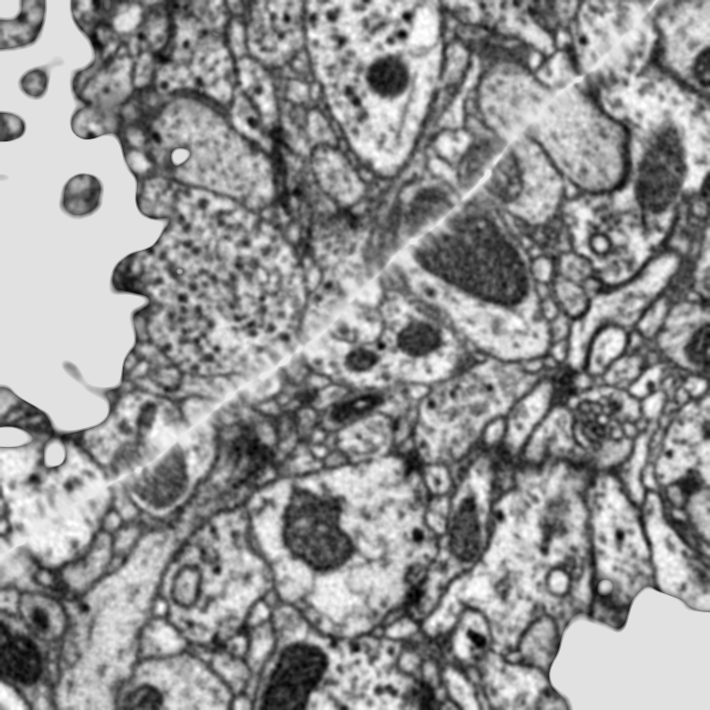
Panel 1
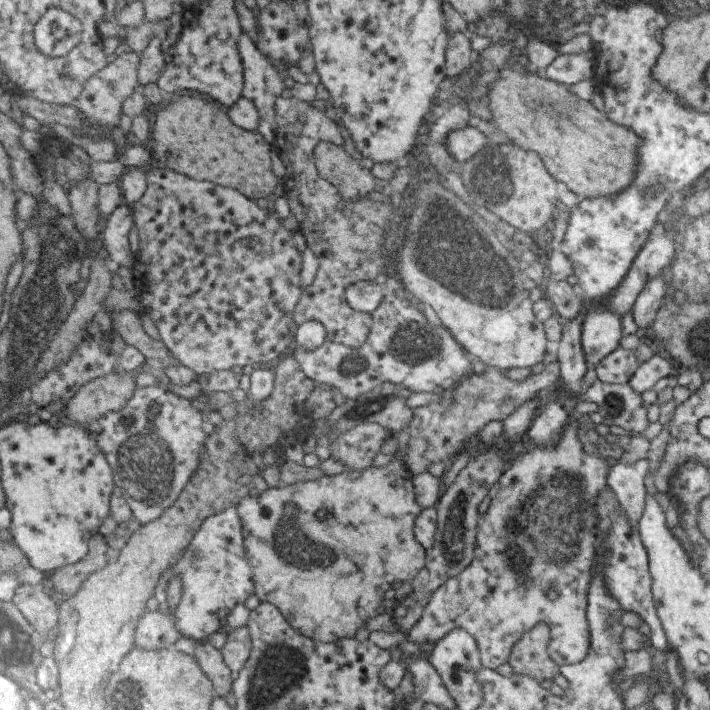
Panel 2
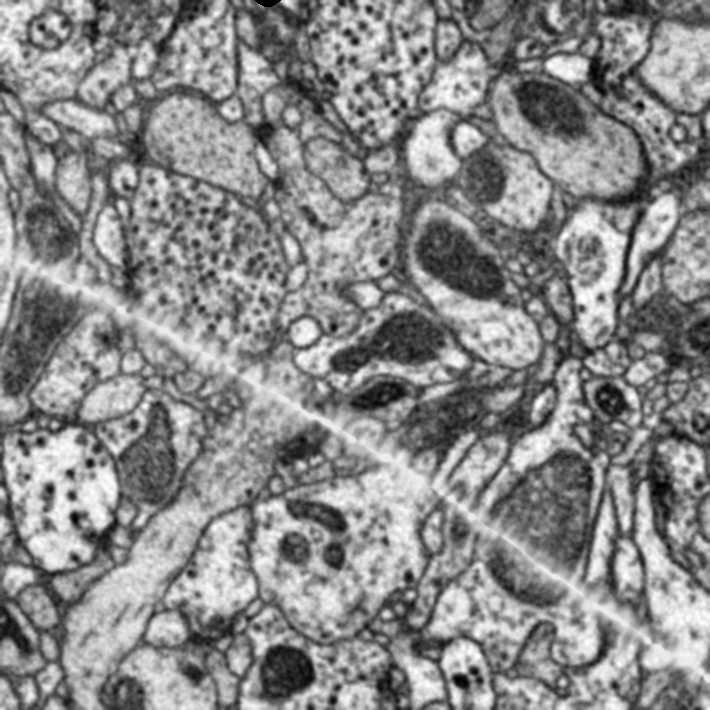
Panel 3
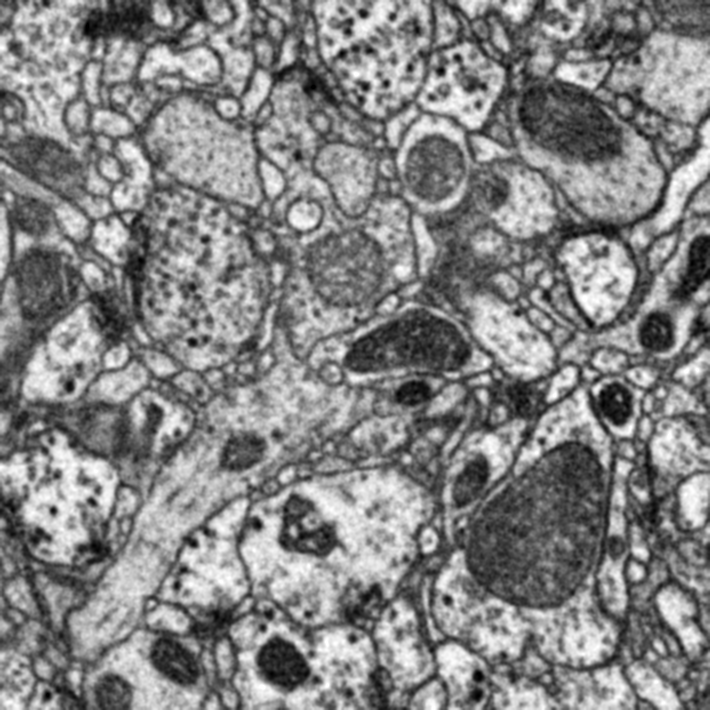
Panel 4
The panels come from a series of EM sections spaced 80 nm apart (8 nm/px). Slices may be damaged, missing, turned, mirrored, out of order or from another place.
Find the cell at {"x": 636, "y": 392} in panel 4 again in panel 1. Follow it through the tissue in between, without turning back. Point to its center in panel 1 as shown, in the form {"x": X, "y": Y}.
{"x": 617, "y": 404}

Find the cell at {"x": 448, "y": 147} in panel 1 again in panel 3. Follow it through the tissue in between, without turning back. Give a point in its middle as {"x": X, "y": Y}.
{"x": 465, "y": 139}

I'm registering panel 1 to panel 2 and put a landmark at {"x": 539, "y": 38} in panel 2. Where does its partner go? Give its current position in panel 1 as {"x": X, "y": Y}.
{"x": 528, "y": 38}

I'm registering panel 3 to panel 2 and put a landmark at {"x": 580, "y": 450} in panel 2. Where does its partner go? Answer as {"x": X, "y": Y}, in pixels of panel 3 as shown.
{"x": 574, "y": 446}

